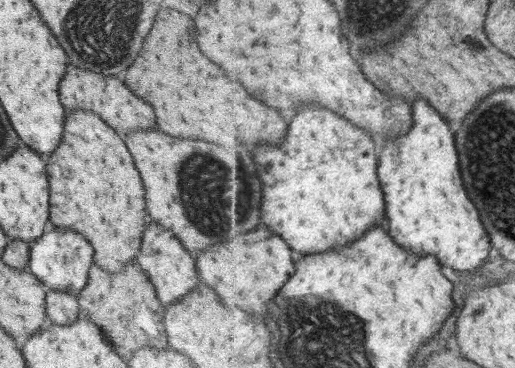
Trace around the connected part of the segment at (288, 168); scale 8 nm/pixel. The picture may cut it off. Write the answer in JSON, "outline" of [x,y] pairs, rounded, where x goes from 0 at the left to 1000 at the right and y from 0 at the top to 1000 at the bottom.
{"outline":[[[606,288],[590,293],[571,337],[563,342],[559,380],[540,402],[505,402],[497,418],[501,462],[513,489],[513,598],[517,609],[571,663],[571,679],[583,690],[625,690],[641,679],[660,679],[699,652],[707,630],[718,630],[726,614],[738,614],[751,587],[748,514],[734,478],[740,432],[730,418],[730,386],[722,361],[693,334],[664,321],[660,310],[629,293]]]}

